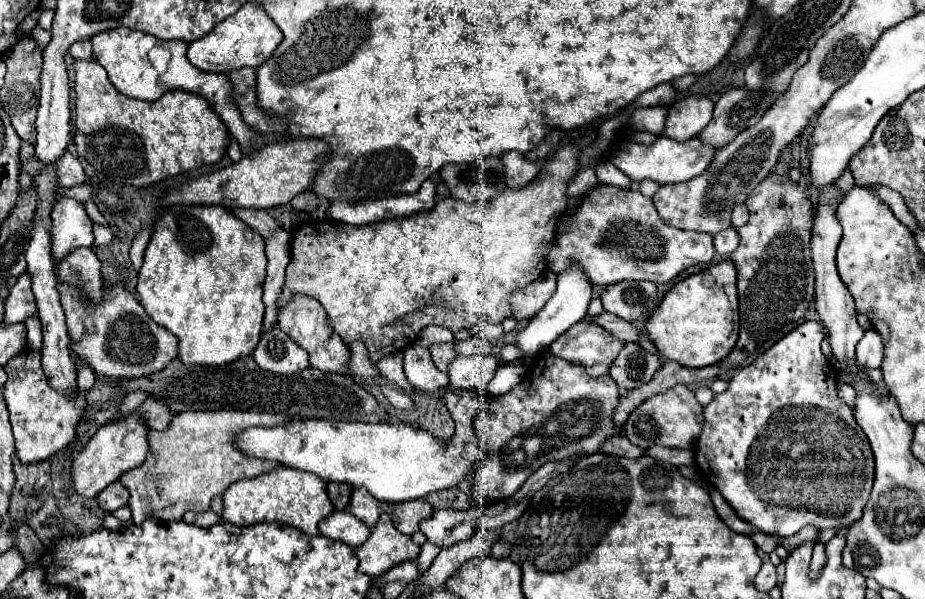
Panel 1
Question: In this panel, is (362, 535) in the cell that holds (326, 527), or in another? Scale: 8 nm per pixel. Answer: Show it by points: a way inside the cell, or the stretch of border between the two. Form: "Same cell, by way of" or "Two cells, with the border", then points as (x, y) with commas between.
Same cell, by way of (353, 522)

